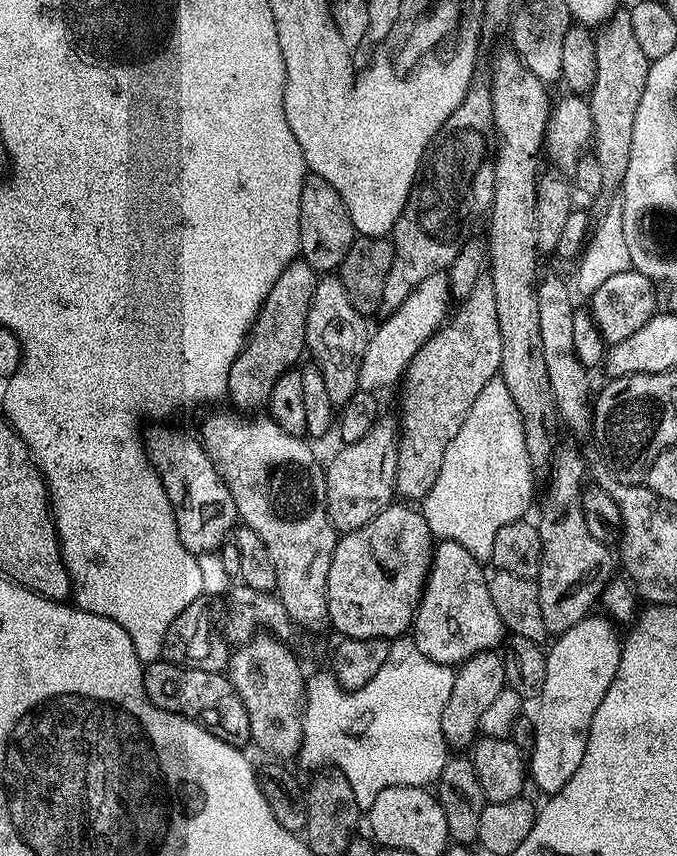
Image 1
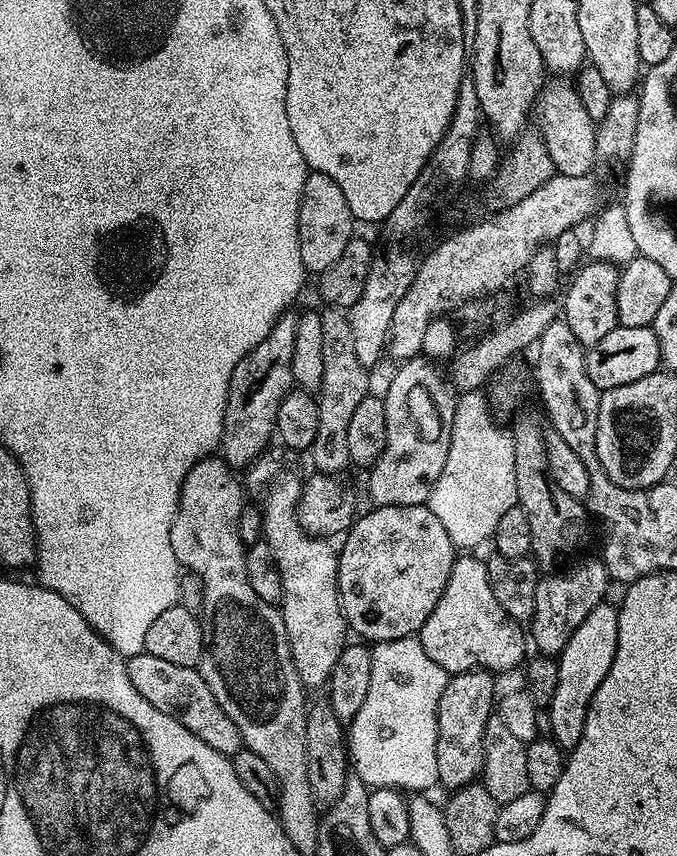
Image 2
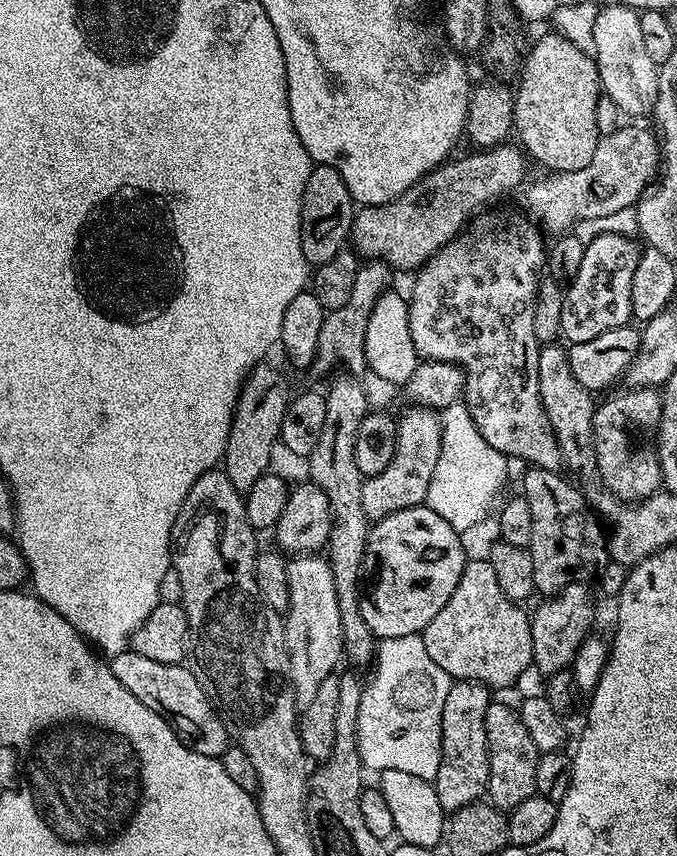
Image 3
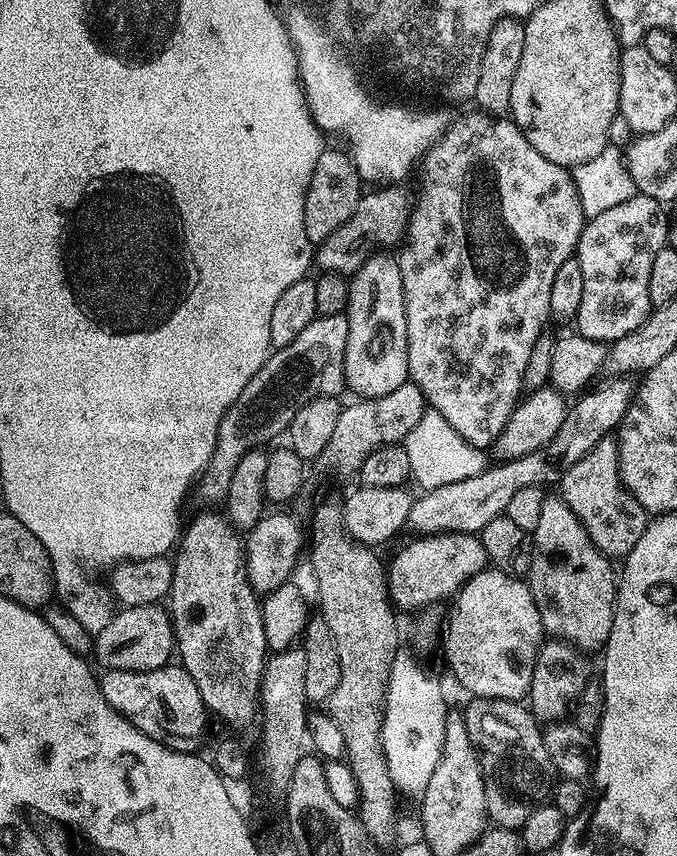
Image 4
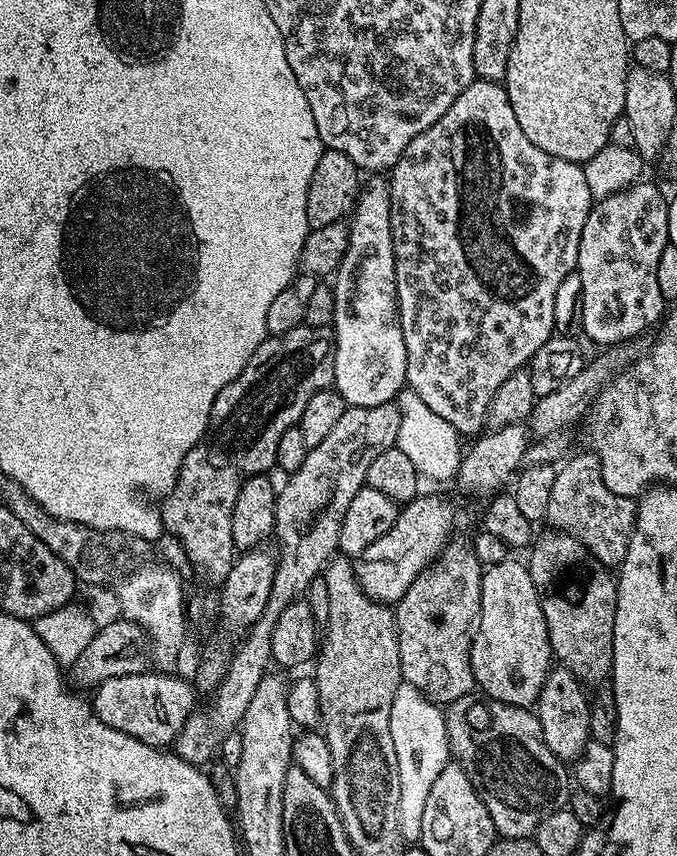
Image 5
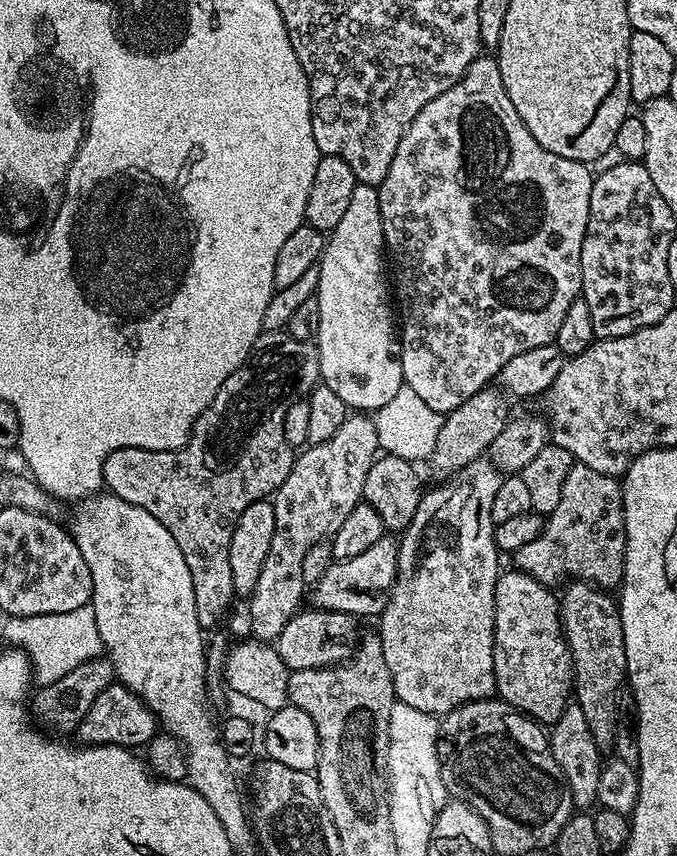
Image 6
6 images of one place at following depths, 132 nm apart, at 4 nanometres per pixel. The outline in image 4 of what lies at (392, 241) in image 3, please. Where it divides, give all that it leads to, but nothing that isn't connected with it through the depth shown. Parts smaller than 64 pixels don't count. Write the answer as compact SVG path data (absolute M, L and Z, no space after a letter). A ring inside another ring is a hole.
M399 183L365 191L358 202L356 213L342 222L342 226L338 226L338 230L334 230L334 234L330 234L330 238L326 238L315 249L315 263L321 264L319 267L323 271L351 277L372 256L395 249L405 239L414 207L414 196L404 187L403 183Z

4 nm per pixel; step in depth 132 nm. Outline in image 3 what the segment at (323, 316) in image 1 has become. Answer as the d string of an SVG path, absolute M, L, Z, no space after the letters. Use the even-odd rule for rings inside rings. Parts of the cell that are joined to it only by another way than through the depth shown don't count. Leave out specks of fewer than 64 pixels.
M343 374L326 388L326 423L322 425L322 435L318 437L318 446L314 446L312 455L307 457L306 464L312 471L311 483L326 494L332 507L332 533L326 545L326 559L332 565L338 606L342 614L342 638L347 659L356 664L373 663L376 654L377 637L372 635L366 618L362 618L360 602L361 593L356 593L356 583L360 580L360 567L366 561L368 551L368 534L370 521L362 510L362 486L364 480L354 462L354 442L362 418L370 410L368 396L359 384L357 377Z

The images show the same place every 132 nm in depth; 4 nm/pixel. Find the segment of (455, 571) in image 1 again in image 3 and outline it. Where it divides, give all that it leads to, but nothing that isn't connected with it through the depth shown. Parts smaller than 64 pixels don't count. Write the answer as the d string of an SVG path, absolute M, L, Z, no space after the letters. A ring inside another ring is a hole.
M486 558L469 559L454 594L450 594L450 602L446 602L446 606L442 606L424 627L426 654L430 654L453 681L476 680L492 690L508 688L527 668L533 667L532 621L529 613L520 608L523 607L517 601L502 594L494 566L490 566Z

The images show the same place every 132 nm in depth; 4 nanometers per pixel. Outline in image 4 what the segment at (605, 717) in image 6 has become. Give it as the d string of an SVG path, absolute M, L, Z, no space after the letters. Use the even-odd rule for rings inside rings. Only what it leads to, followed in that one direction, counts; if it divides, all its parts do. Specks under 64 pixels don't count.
M556 494L545 495L542 511L538 517L538 526L530 535L532 537L532 565L528 571L526 583L538 606L538 614L542 618L545 633L552 638L567 640L588 654L592 654L595 648L596 651L603 649L610 634L610 626L614 622L616 609L618 576L615 571L612 573L613 561L597 550L590 534L574 514L574 510Z

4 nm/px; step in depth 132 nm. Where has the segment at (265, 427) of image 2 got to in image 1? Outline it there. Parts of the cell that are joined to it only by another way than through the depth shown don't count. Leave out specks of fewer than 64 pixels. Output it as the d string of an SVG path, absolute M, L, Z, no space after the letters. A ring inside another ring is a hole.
M297 258L278 274L278 282L270 286L270 294L266 294L262 302L244 349L234 358L234 366L230 366L227 399L232 400L236 407L233 409L244 414L255 413L252 412L255 408L263 409L270 398L270 390L274 390L274 382L301 363L300 355L305 355L308 342L306 314L310 310L310 298L314 298L317 279L315 270L304 259Z

